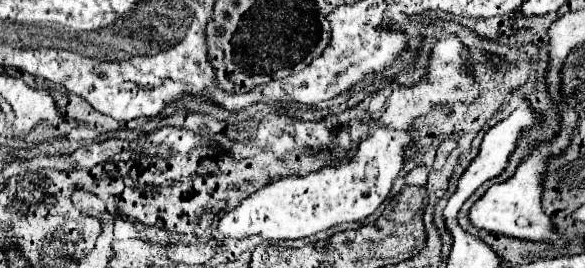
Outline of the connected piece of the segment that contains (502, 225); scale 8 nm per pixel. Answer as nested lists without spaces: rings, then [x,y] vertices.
[[[532,152],[520,162],[520,166],[506,182],[492,184],[484,192],[484,196],[470,208],[470,224],[478,230],[498,232],[512,238],[526,238],[534,242],[562,242],[558,240],[558,236],[554,236],[554,232],[550,232],[550,220],[546,220],[546,214],[542,212],[542,190],[538,188],[538,172],[542,172],[542,168],[536,164],[536,156]]]

